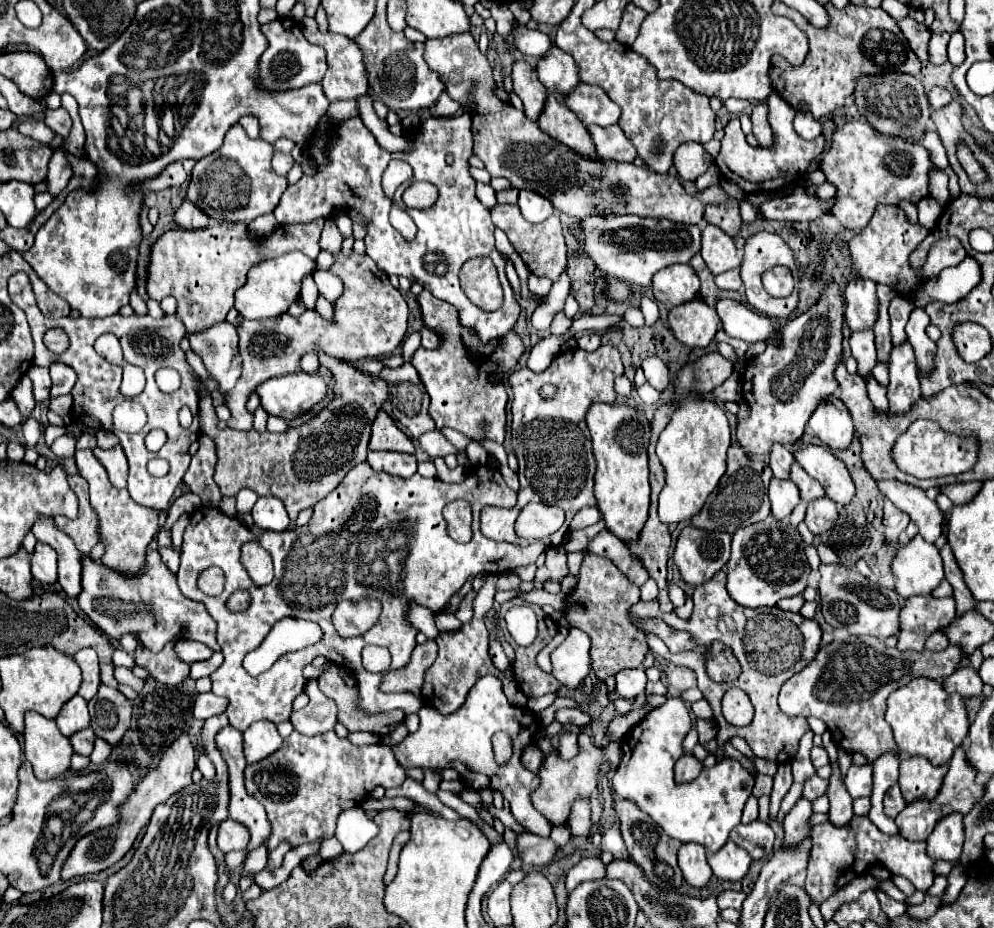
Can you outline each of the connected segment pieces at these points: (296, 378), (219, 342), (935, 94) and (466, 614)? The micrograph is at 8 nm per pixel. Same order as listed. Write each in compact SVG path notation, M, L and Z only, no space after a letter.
M295 371L291 375L267 379L255 389L255 393L261 399L261 407L269 415L293 419L325 399L327 385L319 375Z
M225 319L203 329L189 333L191 349L201 357L209 379L217 383L223 397L231 393L241 375L241 357L237 349L237 331Z
M935 87L935 89L929 91L929 101L931 101L931 107L933 107L933 109L941 109L941 107L945 107L947 103L953 101L953 95L951 95L949 91L945 91L945 89Z
M471 589L471 591L467 593L467 597L463 599L463 603L459 605L455 617L457 617L461 623L469 623L469 621L471 621L471 617L473 617L473 599L475 599L475 597L477 597L477 591Z

